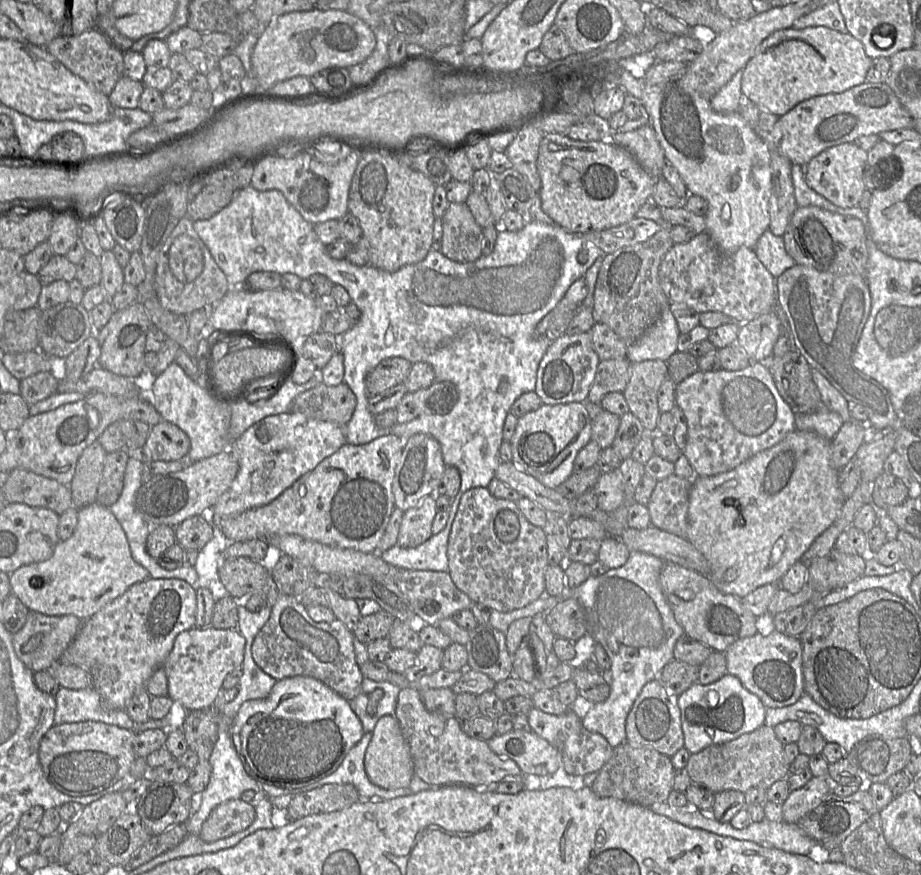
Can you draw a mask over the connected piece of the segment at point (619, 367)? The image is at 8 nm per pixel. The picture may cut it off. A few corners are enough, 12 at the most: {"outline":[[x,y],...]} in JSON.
{"outline":[[627,358],[600,361],[586,401],[600,404],[623,392]]}

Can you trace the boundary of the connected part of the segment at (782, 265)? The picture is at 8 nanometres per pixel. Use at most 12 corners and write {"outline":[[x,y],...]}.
{"outline":[[769,228],[754,251],[775,279],[796,264]]}

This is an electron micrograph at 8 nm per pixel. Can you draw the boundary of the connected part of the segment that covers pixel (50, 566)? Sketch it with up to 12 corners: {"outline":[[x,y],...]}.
{"outline":[[109,508],[9,575],[30,610],[82,621],[151,578]]}

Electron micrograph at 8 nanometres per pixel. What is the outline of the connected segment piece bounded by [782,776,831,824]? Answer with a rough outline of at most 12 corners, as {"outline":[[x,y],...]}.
{"outline":[[812,777],[782,804],[783,822],[797,822],[831,793],[828,777]]}

